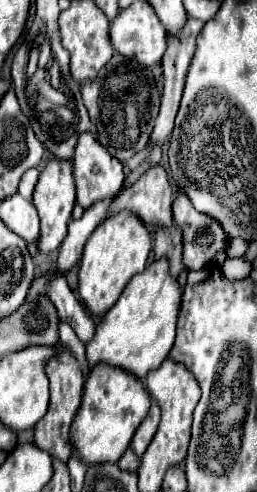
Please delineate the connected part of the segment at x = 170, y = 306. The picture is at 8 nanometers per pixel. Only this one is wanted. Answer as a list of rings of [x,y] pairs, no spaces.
[[[166,260],[148,264],[144,272],[140,272],[130,280],[130,284],[126,284],[116,304],[96,322],[96,332],[86,344],[88,368],[104,362],[124,368],[126,372],[144,380],[150,370],[158,368],[158,364],[168,358],[168,352],[174,344],[180,304],[182,292],[174,276],[170,276]]]

